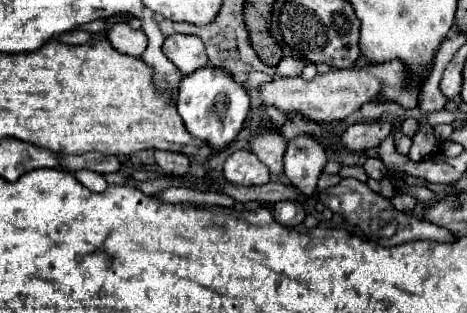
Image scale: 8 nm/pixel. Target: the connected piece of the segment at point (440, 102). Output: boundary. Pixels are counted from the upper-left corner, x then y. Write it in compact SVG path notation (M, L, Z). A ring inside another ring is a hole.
M434 69L432 75L424 81L422 85L422 91L420 91L420 97L418 97L418 109L428 115L428 113L434 113L434 111L440 111L444 109L444 103L446 103L446 97L440 93L438 89L438 81L442 79L442 71Z

